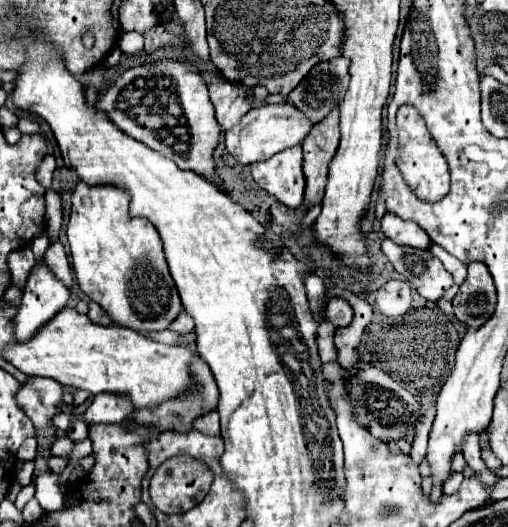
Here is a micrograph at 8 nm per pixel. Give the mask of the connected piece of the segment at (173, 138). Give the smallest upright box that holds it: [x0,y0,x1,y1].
[96,61,222,185]

